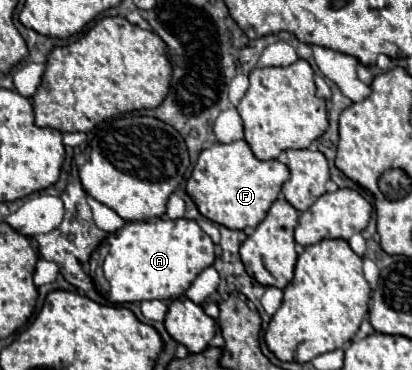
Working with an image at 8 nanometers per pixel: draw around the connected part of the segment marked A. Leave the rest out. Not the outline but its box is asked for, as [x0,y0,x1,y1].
[104,218,216,304]

